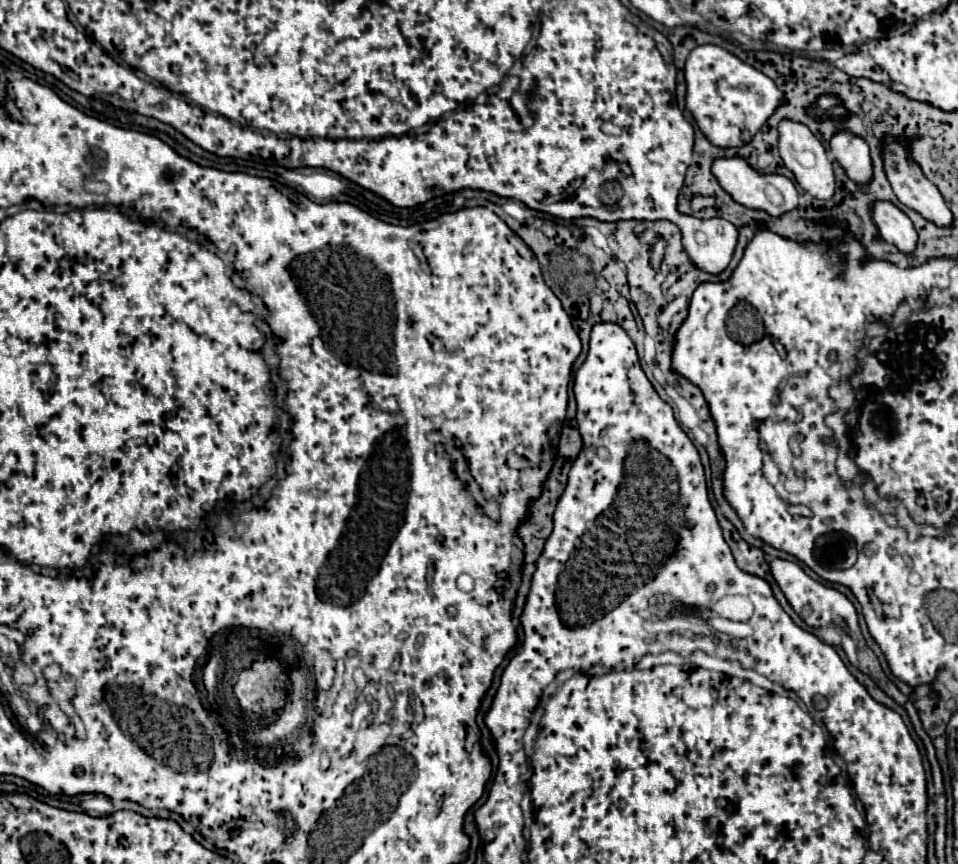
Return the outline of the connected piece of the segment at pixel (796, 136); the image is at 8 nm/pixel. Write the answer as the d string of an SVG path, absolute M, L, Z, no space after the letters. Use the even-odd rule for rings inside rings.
M782 120L778 124L778 150L780 156L786 164L786 168L796 176L796 182L814 198L832 198L834 192L834 172L832 172L832 162L828 160L826 148L822 142L810 132L806 124L794 122L794 120Z

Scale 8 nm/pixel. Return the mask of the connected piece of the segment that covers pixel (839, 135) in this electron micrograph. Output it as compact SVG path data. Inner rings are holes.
M838 130L832 134L830 142L832 156L840 162L840 166L846 170L846 174L858 182L866 184L872 178L872 162L866 140L852 134L850 130Z

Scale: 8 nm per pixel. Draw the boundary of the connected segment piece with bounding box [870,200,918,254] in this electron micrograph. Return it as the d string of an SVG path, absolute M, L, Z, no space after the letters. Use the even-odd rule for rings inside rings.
M876 200L870 206L870 214L884 240L892 242L896 248L900 248L900 252L910 254L914 250L918 234L910 218L898 206L886 200Z

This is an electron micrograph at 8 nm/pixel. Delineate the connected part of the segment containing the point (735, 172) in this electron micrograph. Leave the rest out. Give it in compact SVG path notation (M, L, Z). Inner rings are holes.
M732 156L732 158L716 158L712 164L712 174L716 176L718 184L742 206L756 208L756 210L766 210L772 216L780 216L788 210L794 210L798 206L798 192L796 186L780 174L762 174L754 170L742 156Z

